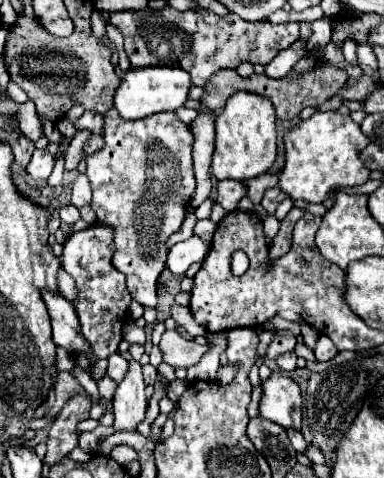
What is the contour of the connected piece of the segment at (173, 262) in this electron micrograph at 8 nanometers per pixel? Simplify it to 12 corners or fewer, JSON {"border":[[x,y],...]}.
{"border":[[197,236],[169,248],[167,270],[183,276],[209,246]]}

